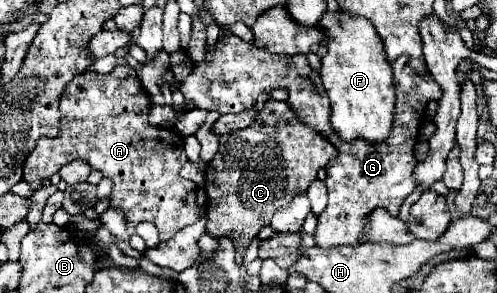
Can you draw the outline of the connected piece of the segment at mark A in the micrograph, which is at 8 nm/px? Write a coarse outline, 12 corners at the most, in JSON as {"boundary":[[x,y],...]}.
{"boundary":[[131,65],[85,71],[39,139],[39,189],[73,159],[113,181],[111,207],[161,241],[195,223],[183,137],[147,125]]}

